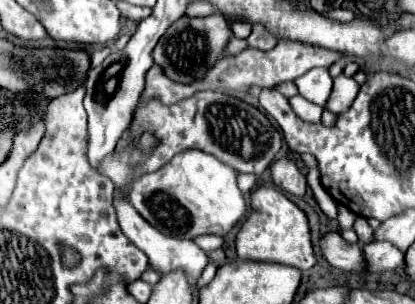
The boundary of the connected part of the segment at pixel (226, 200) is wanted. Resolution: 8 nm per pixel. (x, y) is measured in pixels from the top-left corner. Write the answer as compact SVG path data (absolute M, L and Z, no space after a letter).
M198 149L176 153L154 173L146 173L130 187L128 199L144 219L170 237L194 239L198 235L226 235L246 213L246 201L236 185L236 171Z

